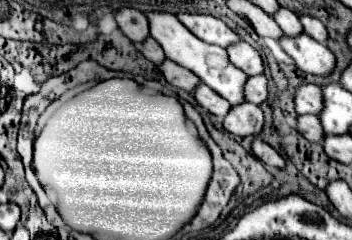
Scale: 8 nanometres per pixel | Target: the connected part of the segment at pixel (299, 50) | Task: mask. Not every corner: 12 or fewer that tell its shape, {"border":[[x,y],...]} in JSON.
{"border":[[283,36],[279,44],[307,74],[329,76],[333,52],[309,38]]}

